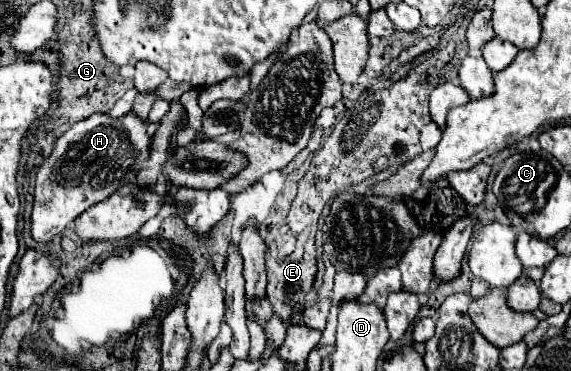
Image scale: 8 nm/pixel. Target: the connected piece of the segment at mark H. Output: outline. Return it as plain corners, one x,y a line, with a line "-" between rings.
96,113
74,123
56,141
52,155
38,169
30,229
32,237
36,241
50,241
88,207
110,197
122,185
136,181
138,169
142,169
150,157
150,143
148,119
138,119
134,113
118,119
108,113

